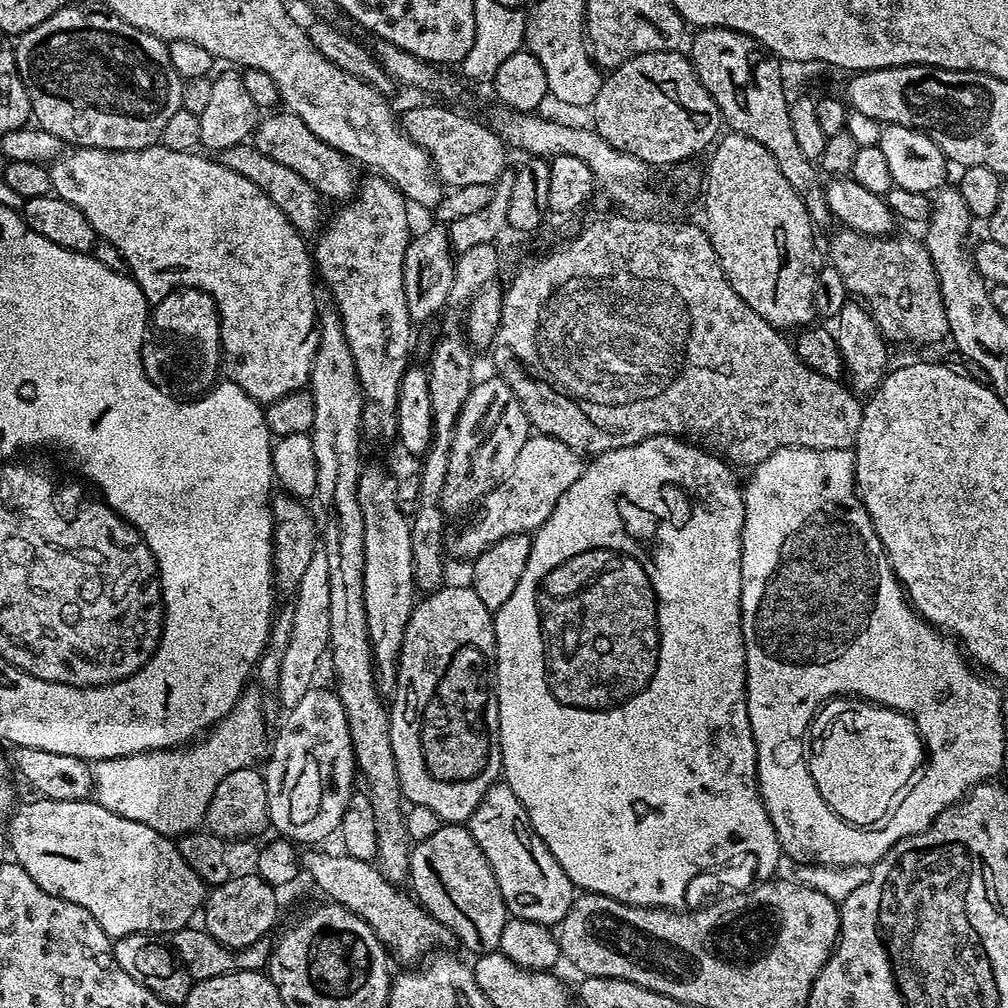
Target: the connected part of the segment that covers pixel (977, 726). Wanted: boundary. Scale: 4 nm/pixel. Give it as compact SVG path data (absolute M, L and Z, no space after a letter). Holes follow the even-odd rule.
M782 448L779 453L766 458L755 465L752 477L744 488L746 499L746 519L742 538L742 586L740 587L740 625L744 635L744 647L748 654L748 713L750 714L750 730L756 743L756 781L760 787L760 797L766 806L766 814L770 814L770 822L774 830L779 832L780 851L785 857L798 860L801 865L810 863L825 864L832 867L854 867L878 863L900 840L924 832L946 809L956 801L964 799L968 792L977 784L991 781L1000 772L1004 764L1004 712L1000 709L1000 692L979 671L972 672L973 665L958 651L958 644L951 635L938 628L933 628L927 620L916 615L916 609L908 603L904 588L894 574L892 564L888 560L882 542L876 537L874 526L869 522L870 514L866 506L861 504L860 497L854 494L856 488L856 457L846 454L845 450L814 450L813 448ZM837 696L855 696L869 704L878 704L881 708L893 708L903 716L912 717L920 739L926 749L926 763L919 773L918 779L899 797L898 803L879 826L856 828L853 824L845 824L842 818L834 814L821 800L818 786L812 784L810 770L807 766L796 768L796 763L803 765L806 756L806 729L811 725L814 713L829 700Z

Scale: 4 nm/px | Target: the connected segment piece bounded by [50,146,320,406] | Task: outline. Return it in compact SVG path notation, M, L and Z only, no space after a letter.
M159 146L151 148L139 148L133 152L111 152L110 150L102 150L101 148L78 148L73 147L71 150L65 151L59 160L52 161L50 171L52 173L52 192L61 196L66 202L70 202L74 206L78 206L78 210L82 210L82 214L86 214L86 218L90 218L90 226L94 226L97 237L106 242L110 242L120 251L120 257L128 264L128 272L139 288L144 292L144 296L149 302L157 302L166 298L166 296L175 291L178 286L180 288L200 288L206 294L212 295L214 302L217 304L217 310L220 313L220 351L222 353L222 372L228 376L227 379L231 383L236 384L250 398L254 398L256 403L261 406L267 406L275 402L278 398L282 398L291 392L299 392L309 383L312 375L312 363L316 357L316 351L320 345L320 329L318 327L318 307L316 308L316 292L312 289L312 274L314 278L314 260L310 255L310 248L306 245L305 237L297 234L294 226L290 226L290 222L278 210L278 206L274 206L274 202L270 202L270 198L266 198L266 194L262 194L262 190L258 190L258 186L254 186L254 182L250 182L246 178L242 178L242 174L234 174L234 170L226 170L226 166L222 166L219 159L212 158L207 160L206 157L200 156L196 152L175 152L174 150L166 150Z

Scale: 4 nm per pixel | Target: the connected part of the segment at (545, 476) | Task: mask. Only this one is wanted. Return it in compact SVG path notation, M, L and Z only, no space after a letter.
M529 435L504 481L484 496L471 513L472 521L453 540L451 537L451 555L453 552L468 562L490 550L490 546L502 538L535 533L544 525L546 518L550 518L554 506L558 506L558 498L562 498L562 494L566 494L566 490L578 482L585 467L585 457L555 436Z

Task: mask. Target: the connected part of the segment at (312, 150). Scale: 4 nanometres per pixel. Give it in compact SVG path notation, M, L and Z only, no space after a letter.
M280 110L265 116L268 117L265 120L263 117L254 129L254 143L259 152L274 158L274 162L282 162L282 166L290 166L290 170L302 174L302 178L306 178L306 182L310 182L310 186L318 189L321 197L329 201L332 199L347 202L357 195L358 168L353 161L334 150L334 146L322 142L322 138L318 138L318 134L314 134L314 130L310 130L310 126L306 126L306 122L302 122L302 118L295 116L293 112Z

